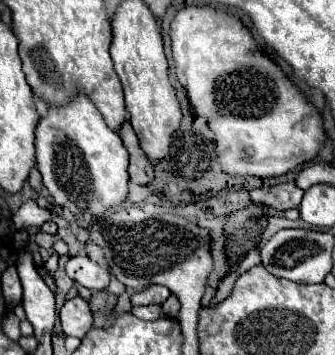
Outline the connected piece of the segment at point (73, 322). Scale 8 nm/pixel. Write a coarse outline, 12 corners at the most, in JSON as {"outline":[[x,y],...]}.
{"outline":[[79,295],[59,309],[65,335],[83,339],[93,325]]}

